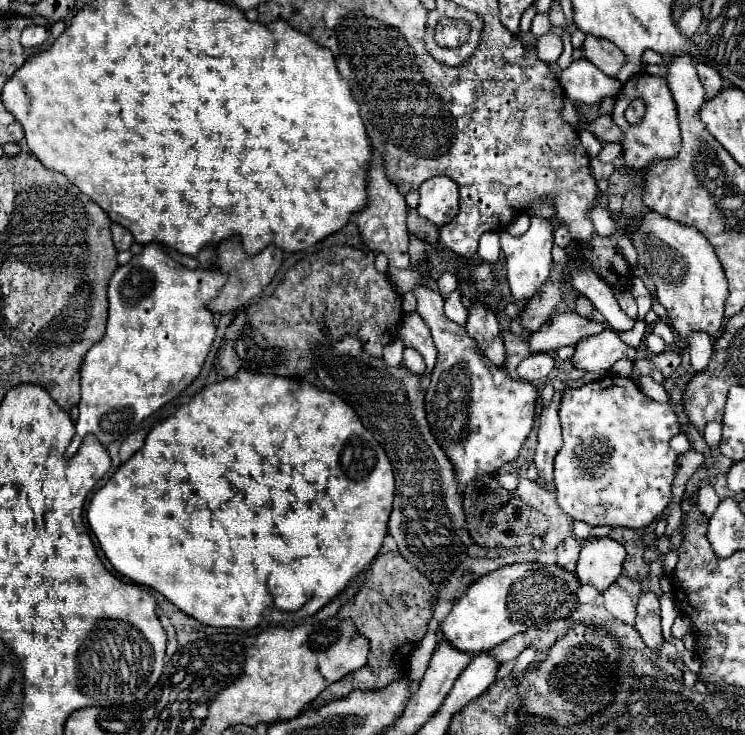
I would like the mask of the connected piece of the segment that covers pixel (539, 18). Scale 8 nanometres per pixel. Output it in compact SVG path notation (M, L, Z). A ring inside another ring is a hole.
M538 13L536 17L534 17L534 23L532 23L532 35L538 39L538 37L542 37L542 35L546 35L548 31L552 29L552 23L550 23L550 17L548 17L548 13Z

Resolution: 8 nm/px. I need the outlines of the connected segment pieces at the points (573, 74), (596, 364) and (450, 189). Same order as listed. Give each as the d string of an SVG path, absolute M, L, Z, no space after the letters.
M586 59L570 63L570 67L560 73L560 85L570 101L580 101L586 105L596 105L608 97L616 97L622 87L618 79L606 77L594 63Z
M604 329L598 335L590 335L574 347L572 355L572 365L582 371L598 373L598 371L608 371L616 361L620 359L634 359L636 349L622 343L618 333L612 329Z
M432 177L420 185L420 203L416 211L432 225L442 227L450 223L456 217L458 207L458 187L450 177Z

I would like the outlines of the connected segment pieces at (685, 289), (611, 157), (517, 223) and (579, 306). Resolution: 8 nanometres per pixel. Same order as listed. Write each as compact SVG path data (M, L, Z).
M646 213L640 227L632 233L638 251L638 263L646 267L656 283L658 301L668 311L670 327L680 339L688 339L692 331L716 335L724 321L724 303L728 299L728 281L712 245L692 227L670 221L660 213Z
M607 143L602 148L597 158L603 163L612 163L621 154L622 148L620 144Z
M522 213L522 215L514 217L512 225L508 225L508 227L506 227L506 231L508 231L510 235L514 235L514 237L520 237L520 235L524 235L524 233L526 233L528 225L530 225L530 217L528 217L526 213Z
M578 297L578 301L576 301L576 313L586 317L586 319L592 319L594 317L594 307L592 307L592 303L586 297Z

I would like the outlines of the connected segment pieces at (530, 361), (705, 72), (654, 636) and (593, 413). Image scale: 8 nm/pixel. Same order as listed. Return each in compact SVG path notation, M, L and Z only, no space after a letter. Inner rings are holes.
M536 353L526 357L518 365L518 375L524 381L542 381L552 373L552 369L554 369L554 359L548 353Z
M702 63L696 65L696 69L698 69L698 77L700 77L700 81L704 85L704 91L706 91L706 95L704 95L706 101L716 97L720 93L720 89L722 89L720 73L716 69L710 69L708 65L702 65Z
M642 593L638 601L638 615L636 615L636 631L640 633L646 647L660 653L664 643L662 629L660 629L660 601L654 593Z
M606 375L578 389L566 389L562 393L558 417L562 423L564 445L554 457L554 481L558 505L564 513L590 525L642 529L668 507L678 457L670 449L670 439L680 433L680 421L670 403L652 401L630 377Z

